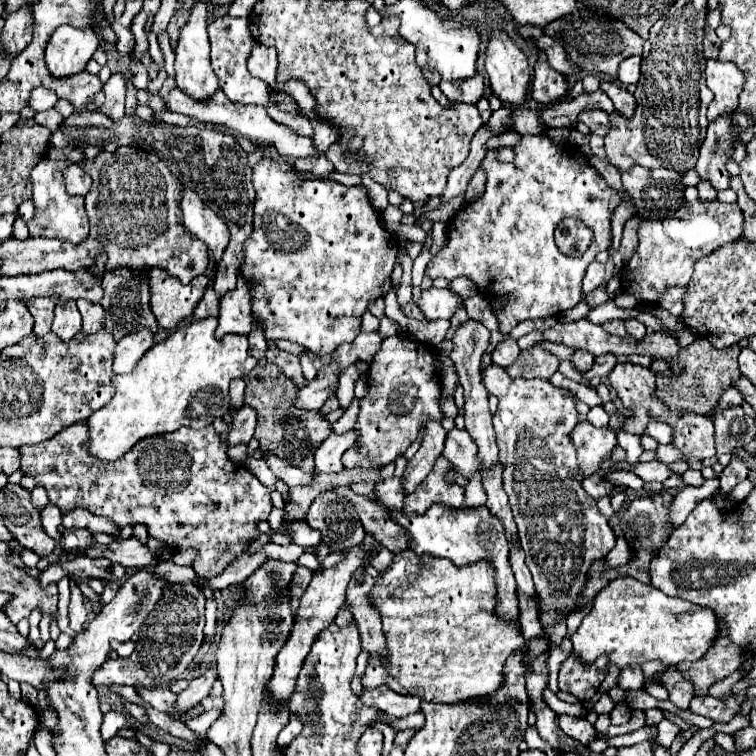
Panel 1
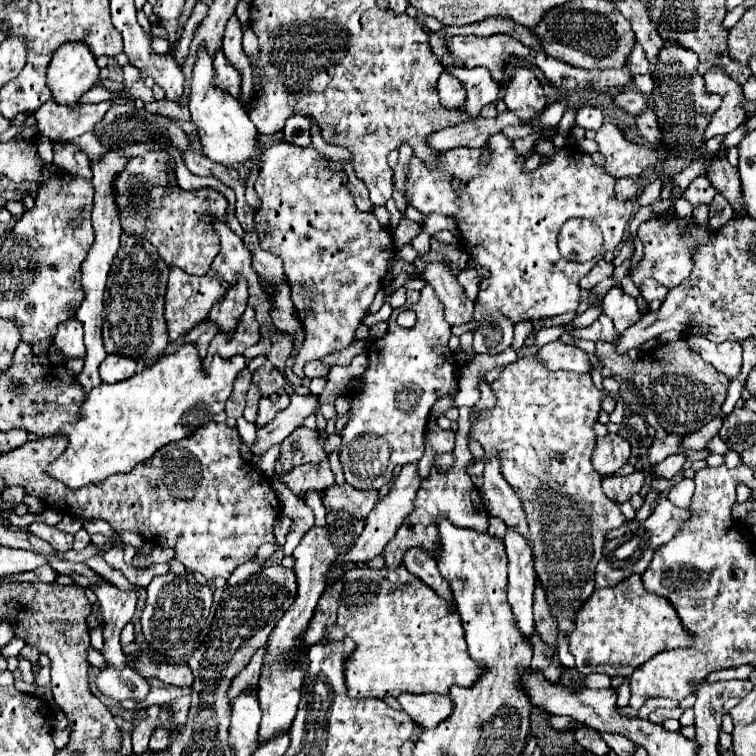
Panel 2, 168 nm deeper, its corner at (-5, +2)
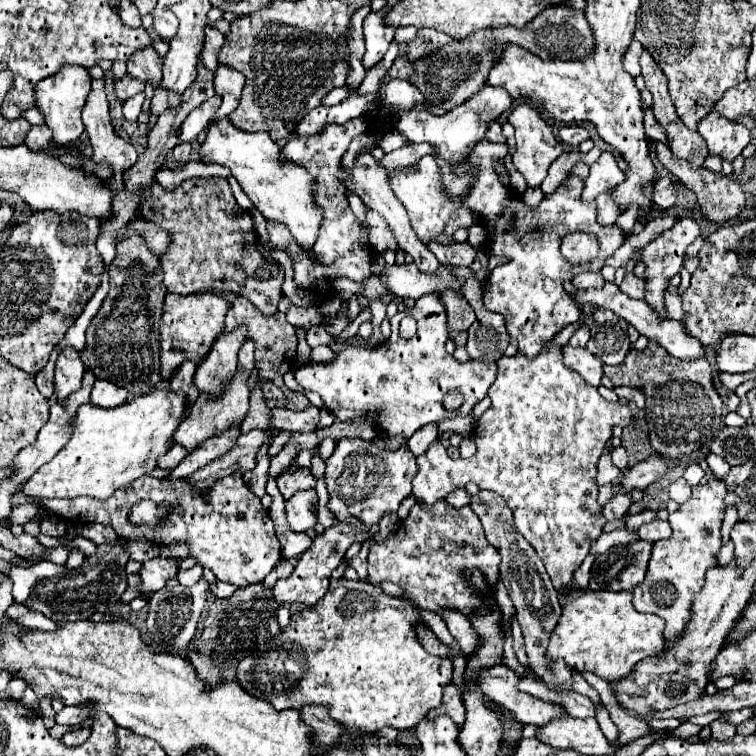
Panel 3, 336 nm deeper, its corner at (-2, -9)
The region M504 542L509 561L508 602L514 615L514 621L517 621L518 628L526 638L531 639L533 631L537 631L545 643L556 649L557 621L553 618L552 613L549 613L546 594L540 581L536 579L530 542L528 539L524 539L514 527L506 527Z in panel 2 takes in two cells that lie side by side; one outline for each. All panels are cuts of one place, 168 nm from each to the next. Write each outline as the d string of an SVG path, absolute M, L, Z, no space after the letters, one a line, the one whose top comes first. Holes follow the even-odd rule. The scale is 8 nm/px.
M506 527L504 536L508 556L508 602L514 621L526 638L531 639L534 629L533 595L536 575L533 567L532 548L528 539L514 527Z
M536 581L533 595L534 629L543 641L556 649L557 621L549 613L548 600L540 581Z

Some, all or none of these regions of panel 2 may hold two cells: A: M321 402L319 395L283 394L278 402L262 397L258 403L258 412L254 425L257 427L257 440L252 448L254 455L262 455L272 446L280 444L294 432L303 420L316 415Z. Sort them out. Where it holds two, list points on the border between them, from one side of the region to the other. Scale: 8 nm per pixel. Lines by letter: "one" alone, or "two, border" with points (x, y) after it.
A: two, border (288, 395), (288, 403), (285, 407), (264, 426), (257, 429)

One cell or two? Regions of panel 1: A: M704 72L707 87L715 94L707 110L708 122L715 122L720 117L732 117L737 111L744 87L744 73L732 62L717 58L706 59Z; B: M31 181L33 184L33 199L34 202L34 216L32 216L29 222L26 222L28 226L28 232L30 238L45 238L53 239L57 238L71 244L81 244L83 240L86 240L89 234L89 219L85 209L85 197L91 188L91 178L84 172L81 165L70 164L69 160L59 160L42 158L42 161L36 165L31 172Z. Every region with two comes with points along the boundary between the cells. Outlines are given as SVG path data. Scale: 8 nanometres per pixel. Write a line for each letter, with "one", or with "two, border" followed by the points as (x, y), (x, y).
A: one
B: two, border (70, 164), (62, 171), (65, 189), (72, 195), (84, 197)

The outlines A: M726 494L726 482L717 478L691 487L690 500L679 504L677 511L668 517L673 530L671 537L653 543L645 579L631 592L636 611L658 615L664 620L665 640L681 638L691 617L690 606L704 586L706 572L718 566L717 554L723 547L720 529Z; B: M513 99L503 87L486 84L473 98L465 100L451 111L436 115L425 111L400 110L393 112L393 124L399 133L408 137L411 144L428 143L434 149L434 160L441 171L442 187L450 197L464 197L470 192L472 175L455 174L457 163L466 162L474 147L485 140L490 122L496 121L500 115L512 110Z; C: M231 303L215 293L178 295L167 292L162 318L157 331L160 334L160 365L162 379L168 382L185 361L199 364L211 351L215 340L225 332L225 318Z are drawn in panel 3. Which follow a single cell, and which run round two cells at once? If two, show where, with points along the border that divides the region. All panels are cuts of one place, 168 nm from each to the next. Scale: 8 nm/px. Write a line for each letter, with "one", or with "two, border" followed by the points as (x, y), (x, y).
A: one
B: one
C: one

